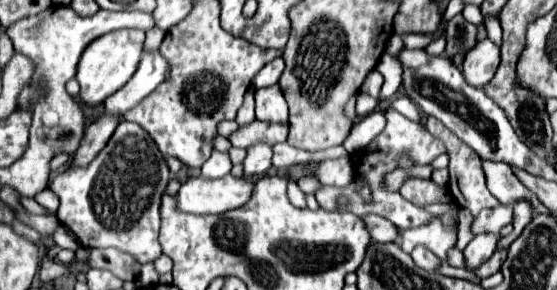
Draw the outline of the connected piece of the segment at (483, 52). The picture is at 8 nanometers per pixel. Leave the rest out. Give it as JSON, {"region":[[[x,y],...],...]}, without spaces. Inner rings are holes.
{"region":[[[484,38],[470,50],[462,62],[462,74],[470,86],[482,88],[490,78],[494,78],[494,70],[498,68],[500,46],[490,38]]]}

